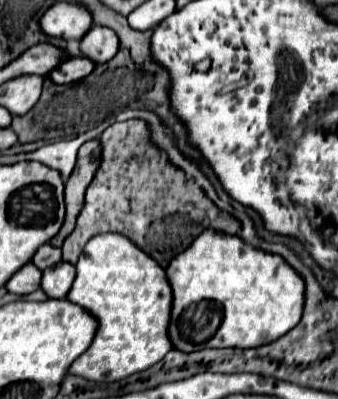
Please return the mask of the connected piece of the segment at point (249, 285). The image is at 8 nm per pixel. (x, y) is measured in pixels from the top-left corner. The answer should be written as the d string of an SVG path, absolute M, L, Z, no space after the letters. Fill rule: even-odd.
M204 230L166 270L174 294L170 340L182 352L262 346L292 330L302 318L304 278L282 256L248 246L240 236Z

